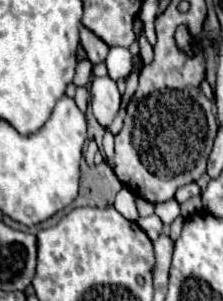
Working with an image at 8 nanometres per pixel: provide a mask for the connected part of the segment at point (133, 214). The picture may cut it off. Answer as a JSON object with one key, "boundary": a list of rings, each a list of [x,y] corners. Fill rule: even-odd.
{"boundary":[[[122,189],[122,191],[116,195],[114,207],[116,207],[116,211],[122,213],[126,219],[130,219],[130,221],[136,221],[136,219],[138,219],[138,211],[136,211],[136,205],[134,205],[134,195],[132,195],[128,189]]]}

